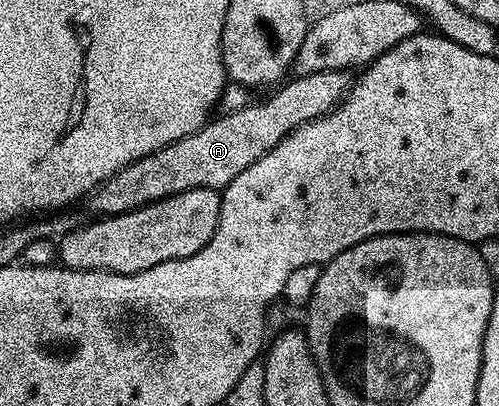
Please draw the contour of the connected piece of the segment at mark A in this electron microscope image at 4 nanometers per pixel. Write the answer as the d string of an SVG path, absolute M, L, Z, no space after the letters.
M340 69L316 71L316 75L303 77L291 76L273 90L275 93L271 97L255 100L254 104L244 107L244 111L215 116L192 135L176 139L176 143L168 143L160 147L160 151L152 151L152 155L144 155L144 159L116 171L116 175L88 194L84 201L85 212L99 218L115 217L184 191L221 191L240 175L240 171L248 171L256 159L268 155L268 151L272 151L272 147L293 129L331 113L346 98L351 84L351 74Z

